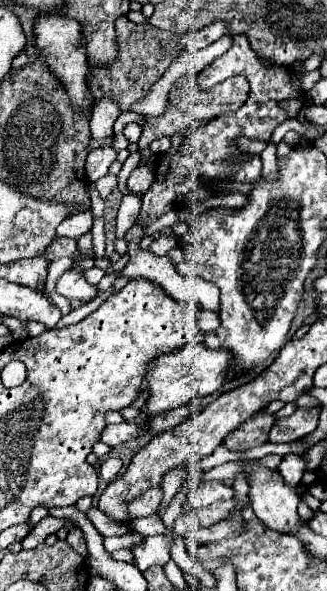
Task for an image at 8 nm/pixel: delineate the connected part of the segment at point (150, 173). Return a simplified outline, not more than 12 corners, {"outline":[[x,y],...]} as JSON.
{"outline":[[153,165],[131,171],[127,187],[145,193],[155,181]]}

